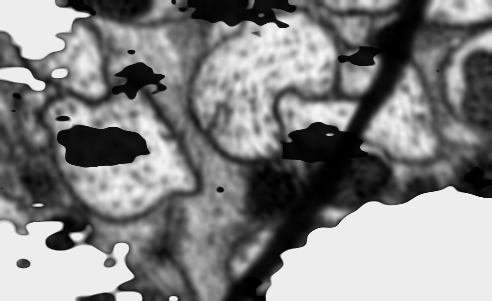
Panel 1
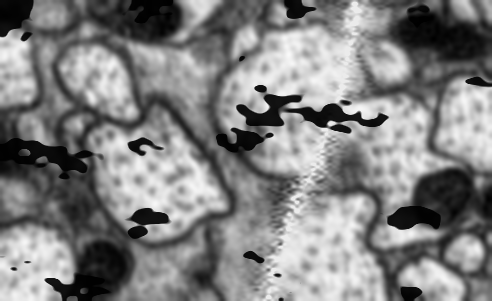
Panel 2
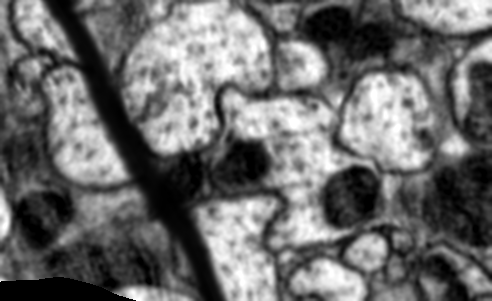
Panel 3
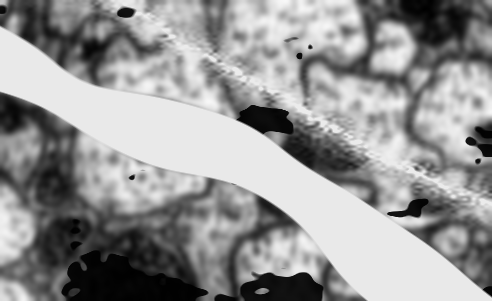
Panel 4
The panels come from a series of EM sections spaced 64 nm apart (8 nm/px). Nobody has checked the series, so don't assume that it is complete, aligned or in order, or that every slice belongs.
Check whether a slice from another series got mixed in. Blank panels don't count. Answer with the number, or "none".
none

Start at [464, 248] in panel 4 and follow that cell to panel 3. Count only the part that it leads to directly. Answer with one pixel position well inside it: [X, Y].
[369, 251]

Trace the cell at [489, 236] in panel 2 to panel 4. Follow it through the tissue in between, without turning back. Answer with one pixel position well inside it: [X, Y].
[482, 239]

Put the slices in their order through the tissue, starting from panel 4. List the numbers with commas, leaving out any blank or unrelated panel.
4, 3, 1, 2

